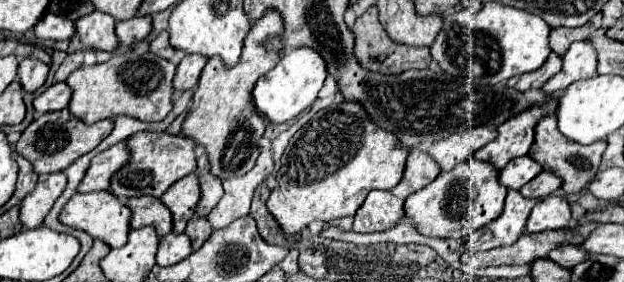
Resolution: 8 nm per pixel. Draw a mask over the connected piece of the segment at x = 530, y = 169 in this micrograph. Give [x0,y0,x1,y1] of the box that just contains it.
[498,155,542,189]

